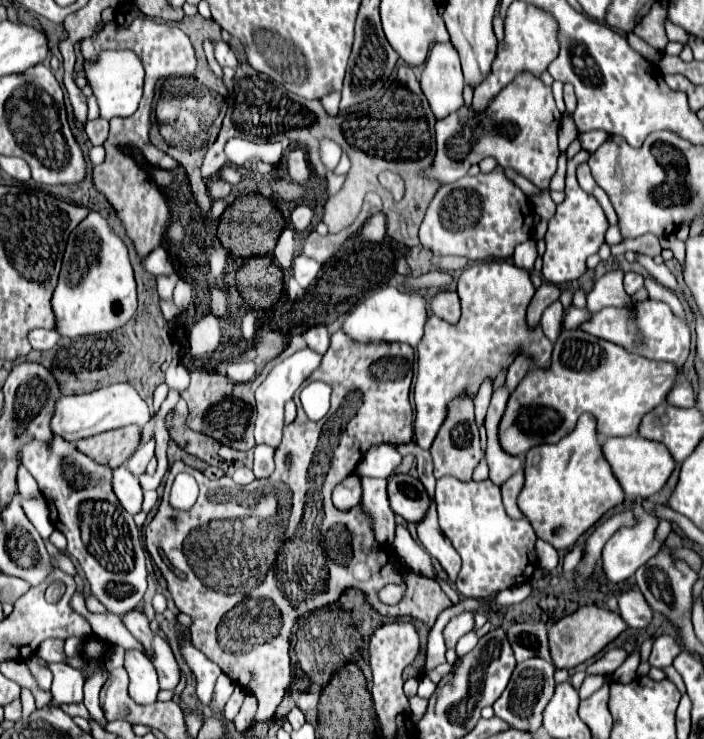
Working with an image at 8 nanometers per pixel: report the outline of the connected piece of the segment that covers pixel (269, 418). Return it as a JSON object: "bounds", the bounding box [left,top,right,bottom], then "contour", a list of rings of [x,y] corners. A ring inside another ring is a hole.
{"bounds":[254,348,322,448],"contour":[[[304,348],[304,350],[296,352],[294,356],[286,358],[284,362],[276,364],[272,368],[272,372],[268,374],[268,378],[258,386],[258,390],[256,390],[258,416],[256,416],[256,428],[254,428],[256,444],[268,444],[272,448],[276,448],[280,444],[282,428],[284,428],[284,404],[294,398],[296,390],[318,368],[318,364],[322,364],[322,354],[318,354],[318,352],[310,350],[310,348]]]}

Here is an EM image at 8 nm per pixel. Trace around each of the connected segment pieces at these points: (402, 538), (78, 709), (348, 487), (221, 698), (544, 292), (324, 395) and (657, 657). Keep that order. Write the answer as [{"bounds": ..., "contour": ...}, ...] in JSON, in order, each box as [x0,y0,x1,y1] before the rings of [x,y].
[{"bounds":[394,524,434,576],"contour":[[[401,524],[396,526],[394,552],[408,570],[418,572],[422,576],[432,576],[434,568],[432,568],[430,555],[412,538],[408,529]]]},{"bounds":[60,704,92,720],"contour":[[[62,704],[60,706],[66,714],[70,714],[70,716],[80,716],[80,718],[84,718],[84,720],[92,720],[92,716],[88,714],[88,710],[86,710],[86,706],[84,704]]]},{"bounds":[332,474,362,510],"contour":[[[356,474],[348,476],[346,482],[338,484],[332,492],[332,502],[340,510],[350,510],[356,504],[360,504],[360,500],[362,500],[362,486],[360,486],[360,478]]]},{"bounds":[214,674,234,708],"contour":[[[220,674],[214,686],[214,706],[222,708],[226,700],[232,696],[232,692],[234,692],[234,682],[226,674]]]},{"bounds":[526,284,560,326],"contour":[[[542,284],[538,290],[536,290],[536,294],[534,294],[534,298],[532,298],[532,302],[530,302],[530,308],[527,310],[526,320],[529,326],[537,326],[540,322],[540,316],[542,316],[542,312],[552,304],[552,302],[556,302],[558,300],[558,296],[560,296],[560,288],[556,288],[554,284]]]},{"bounds":[300,382,330,420],"contour":[[[310,382],[302,388],[300,400],[310,420],[320,420],[330,410],[330,386],[324,382]]]},{"bounds":[650,636,682,668],"contour":[[[658,636],[652,644],[650,664],[656,668],[668,668],[678,652],[682,652],[682,646],[674,636]]]}]

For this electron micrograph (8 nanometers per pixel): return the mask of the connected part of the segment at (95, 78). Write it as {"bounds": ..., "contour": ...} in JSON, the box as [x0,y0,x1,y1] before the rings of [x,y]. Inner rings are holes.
{"bounds":[86,52,144,120],"contour":[[[102,52],[96,62],[86,62],[86,78],[98,98],[102,118],[110,120],[114,116],[130,116],[136,112],[142,98],[144,68],[134,52]]]}

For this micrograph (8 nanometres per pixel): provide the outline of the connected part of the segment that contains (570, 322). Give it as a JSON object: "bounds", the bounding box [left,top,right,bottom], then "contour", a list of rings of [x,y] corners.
{"bounds":[564,306,590,330],"contour":[[[570,306],[566,310],[566,316],[564,316],[564,328],[566,330],[574,330],[574,328],[578,328],[588,318],[590,318],[590,312],[588,310],[578,310],[578,308]]]}

